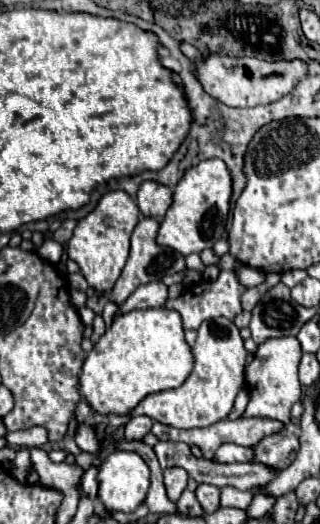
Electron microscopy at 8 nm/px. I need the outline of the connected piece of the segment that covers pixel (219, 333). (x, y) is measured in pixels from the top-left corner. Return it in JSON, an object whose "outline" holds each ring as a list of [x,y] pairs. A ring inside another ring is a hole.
{"outline":[[[223,317],[203,321],[197,331],[197,341],[193,345],[193,357],[195,357],[195,367],[181,387],[151,393],[133,411],[125,415],[113,415],[113,413],[107,415],[105,437],[99,441],[99,453],[109,443],[109,439],[115,435],[117,429],[125,425],[131,417],[137,417],[137,415],[147,415],[159,423],[165,423],[177,429],[209,427],[229,415],[233,401],[243,385],[243,369],[247,363],[247,351],[243,347],[243,339],[235,323]]]}

